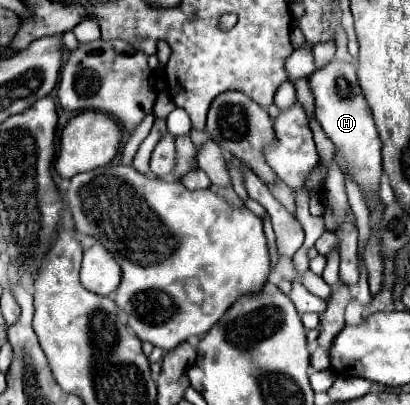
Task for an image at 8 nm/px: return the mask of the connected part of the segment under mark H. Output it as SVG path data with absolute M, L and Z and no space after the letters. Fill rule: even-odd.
M332 59L328 65L316 69L314 73L308 75L308 85L316 101L316 119L320 121L324 133L330 137L330 141L338 147L338 151L344 155L348 171L352 179L358 183L364 195L370 197L370 201L376 201L378 193L378 179L382 173L382 163L380 163L380 137L378 129L374 125L372 113L368 103L364 101L364 95L360 93L358 79L356 79L356 69L354 65L346 61ZM344 77L348 79L350 85L350 97L342 97L336 87L336 79Z

